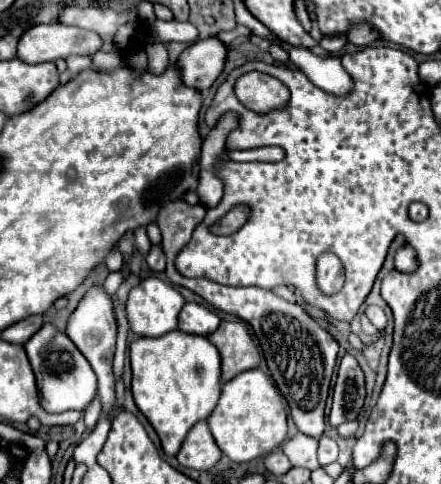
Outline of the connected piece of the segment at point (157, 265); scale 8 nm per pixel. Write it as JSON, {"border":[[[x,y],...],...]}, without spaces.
{"border":[[[151,247],[149,255],[145,259],[147,259],[147,265],[151,271],[165,271],[165,255],[163,255],[161,247]]]}

